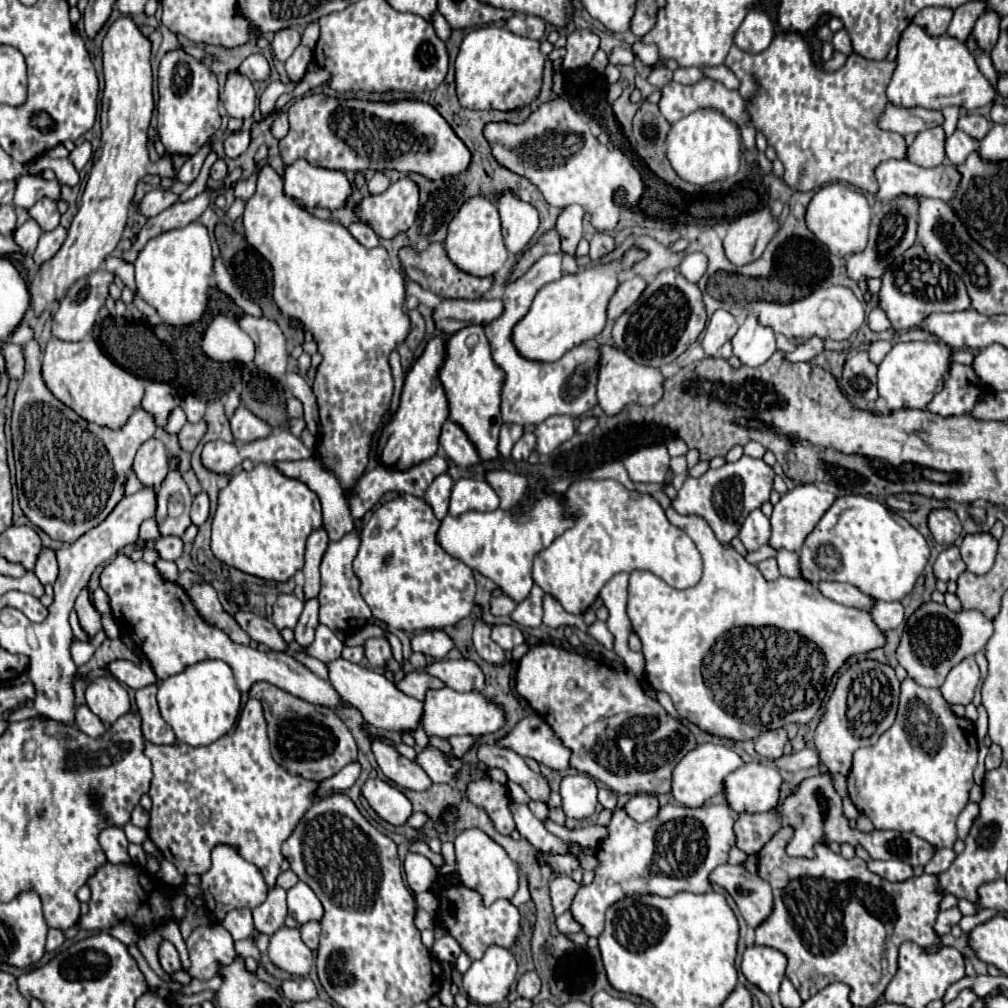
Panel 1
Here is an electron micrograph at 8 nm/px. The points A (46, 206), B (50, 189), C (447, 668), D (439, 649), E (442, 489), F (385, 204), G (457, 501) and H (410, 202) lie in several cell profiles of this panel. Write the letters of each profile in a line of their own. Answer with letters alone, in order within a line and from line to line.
A
B
C
D
E
F H
G

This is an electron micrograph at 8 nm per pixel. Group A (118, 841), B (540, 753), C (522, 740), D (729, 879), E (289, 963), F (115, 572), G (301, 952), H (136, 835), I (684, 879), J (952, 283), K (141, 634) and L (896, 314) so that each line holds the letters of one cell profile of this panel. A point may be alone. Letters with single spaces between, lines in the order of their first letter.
A
B C
D
E G
F K
H
I
J L

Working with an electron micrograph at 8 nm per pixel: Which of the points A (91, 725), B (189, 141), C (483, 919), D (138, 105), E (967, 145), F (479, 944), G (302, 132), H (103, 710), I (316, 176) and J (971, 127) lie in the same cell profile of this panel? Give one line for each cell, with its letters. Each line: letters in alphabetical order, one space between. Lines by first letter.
A
B
C F
D
E
G
H
I
J

